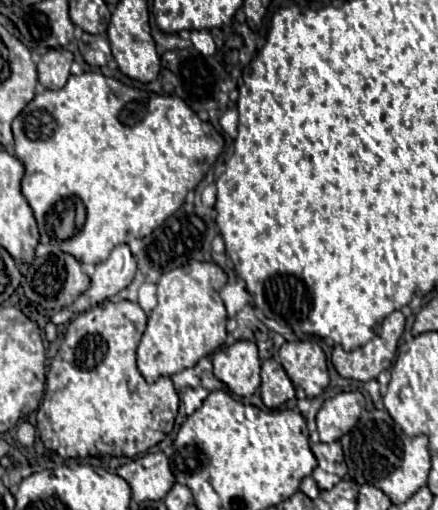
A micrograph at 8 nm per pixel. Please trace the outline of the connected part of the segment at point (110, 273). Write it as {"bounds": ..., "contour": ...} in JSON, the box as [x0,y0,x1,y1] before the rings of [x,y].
{"bounds":[51,244,136,325],"contour":[[[126,244],[116,246],[116,248],[112,250],[112,254],[108,256],[108,260],[96,264],[96,272],[94,272],[94,276],[92,276],[92,286],[90,286],[82,296],[78,296],[78,300],[76,300],[74,304],[62,309],[58,312],[58,316],[53,316],[51,322],[53,322],[53,318],[55,318],[54,321],[57,325],[64,324],[67,318],[72,318],[72,316],[64,316],[65,312],[84,312],[84,310],[88,310],[88,308],[98,306],[98,304],[104,302],[106,298],[110,298],[110,296],[118,294],[120,290],[124,290],[126,286],[130,286],[130,282],[134,280],[134,274],[136,274],[136,260],[134,260],[130,248],[128,248]]]}

